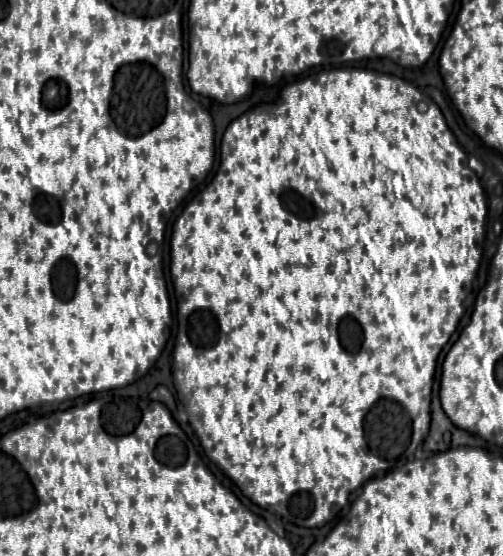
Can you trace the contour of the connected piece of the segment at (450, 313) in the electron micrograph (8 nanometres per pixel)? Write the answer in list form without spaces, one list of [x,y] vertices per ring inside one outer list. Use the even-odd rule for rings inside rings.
[[[320,69],[288,83],[280,91],[278,101],[254,107],[232,121],[222,137],[220,167],[212,183],[184,207],[176,223],[172,213],[156,255],[162,259],[162,273],[180,277],[176,287],[178,335],[172,361],[174,387],[206,457],[262,509],[298,527],[322,527],[332,521],[336,511],[350,503],[350,493],[360,489],[368,479],[392,473],[410,463],[414,451],[426,439],[436,359],[464,315],[464,301],[472,293],[484,247],[486,197],[480,179],[466,163],[468,157],[448,129],[442,111],[414,85],[370,69]],[[392,405],[404,411],[384,411]]]

